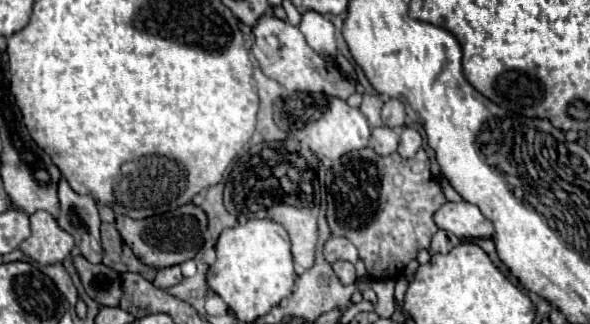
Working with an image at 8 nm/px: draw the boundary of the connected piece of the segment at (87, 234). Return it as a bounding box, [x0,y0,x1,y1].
[57,177,101,263]

